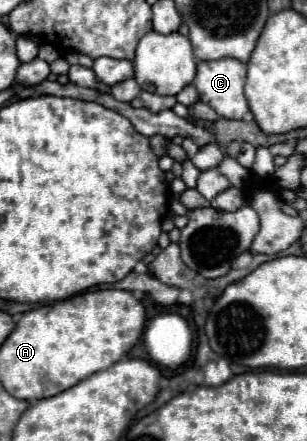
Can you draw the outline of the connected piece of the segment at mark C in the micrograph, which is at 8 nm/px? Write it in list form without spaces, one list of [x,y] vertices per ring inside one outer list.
[[[221,58],[215,62],[199,62],[197,64],[197,76],[193,86],[199,92],[199,100],[209,104],[219,116],[223,118],[241,118],[245,112],[249,112],[247,98],[243,94],[247,66],[235,58]]]

